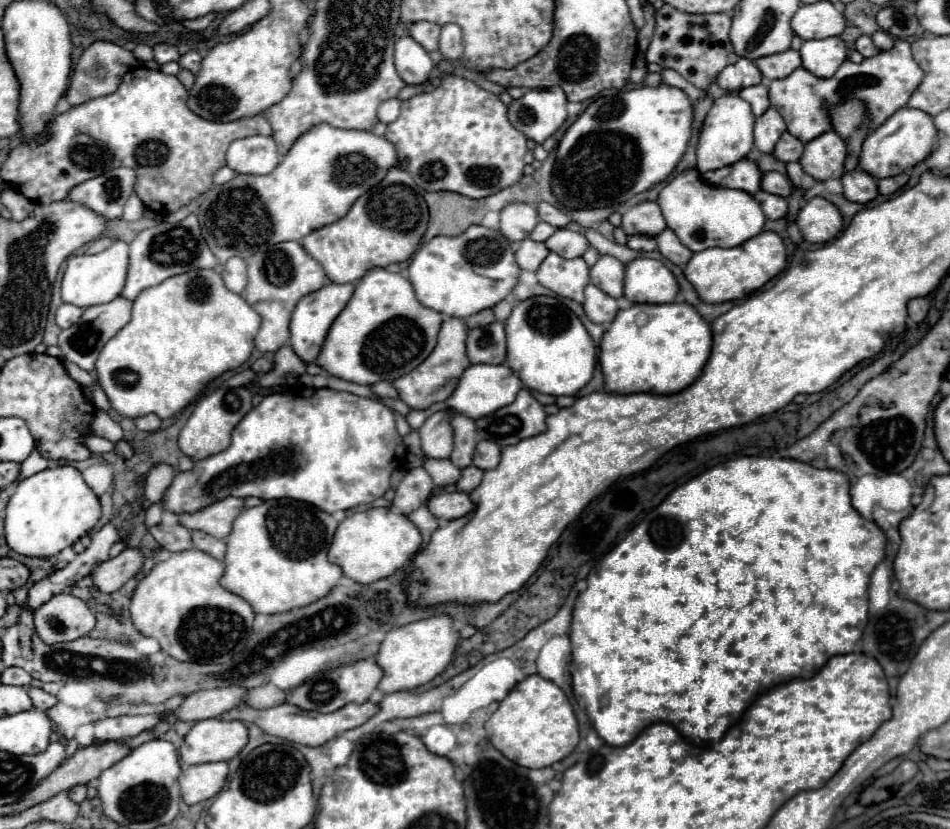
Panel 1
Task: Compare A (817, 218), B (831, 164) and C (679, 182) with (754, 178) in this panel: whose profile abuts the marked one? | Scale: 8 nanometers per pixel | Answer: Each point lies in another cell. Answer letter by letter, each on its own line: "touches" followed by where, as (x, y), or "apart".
A: apart
B: apart
C: touches (726, 186)

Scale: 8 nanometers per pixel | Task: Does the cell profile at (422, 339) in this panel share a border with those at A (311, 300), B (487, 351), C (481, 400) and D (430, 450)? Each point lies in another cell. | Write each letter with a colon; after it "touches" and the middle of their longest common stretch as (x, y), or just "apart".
A: touches (330, 326)
B: apart
C: apart
D: apart

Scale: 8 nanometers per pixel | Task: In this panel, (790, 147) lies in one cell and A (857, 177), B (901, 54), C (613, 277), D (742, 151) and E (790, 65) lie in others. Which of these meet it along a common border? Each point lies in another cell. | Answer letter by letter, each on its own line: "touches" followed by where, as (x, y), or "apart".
A: apart
B: touches (796, 136)
C: apart
D: apart
E: apart

